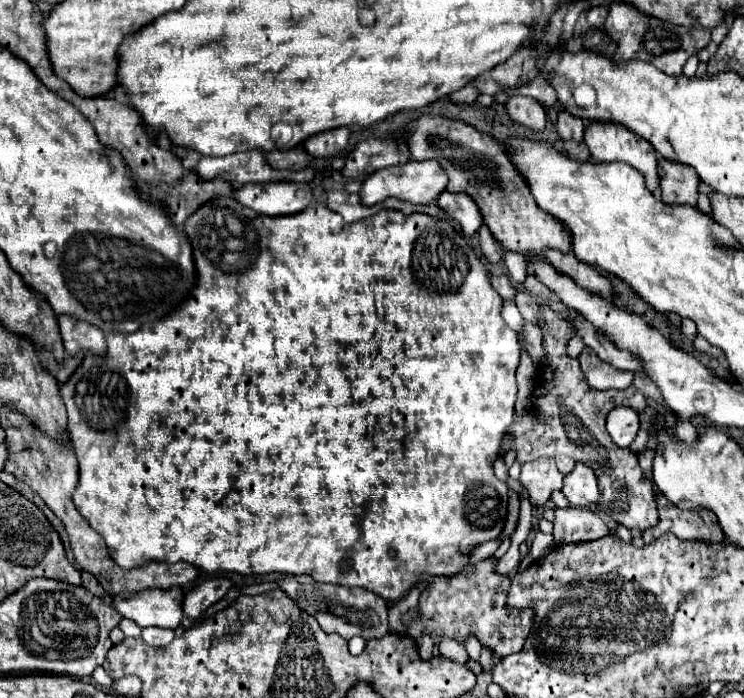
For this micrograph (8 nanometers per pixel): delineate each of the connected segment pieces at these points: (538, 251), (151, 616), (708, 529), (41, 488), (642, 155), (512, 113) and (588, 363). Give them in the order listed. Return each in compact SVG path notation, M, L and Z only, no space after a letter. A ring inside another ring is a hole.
M423 115L413 121L407 135L413 159L435 159L441 163L441 167L449 175L447 191L465 193L475 199L483 215L483 223L489 227L493 239L497 239L501 249L515 251L525 257L541 257L549 265L555 265L559 273L567 273L577 285L583 285L583 289L591 289L599 293L599 297L611 297L611 301L615 301L613 283L595 267L583 265L583 261L579 261L575 253L571 253L571 235L563 229L559 219L543 213L535 205L535 200L527 189L527 181L519 177L519 171L507 157L507 149L503 149L499 141L463 121L433 115Z
M171 587L167 591L163 591L163 589L145 589L141 593L137 593L137 597L133 597L133 595L131 597L123 597L123 595L115 595L113 597L115 609L123 617L135 621L141 629L145 629L145 627L177 629L179 623L181 623L181 617L183 617L181 603L183 603L183 589L179 589L179 587Z
M657 493L657 511L661 517L659 525L643 533L647 543L655 541L663 533L673 533L683 541L705 541L705 543L725 541L723 531L719 529L719 521L715 521L715 513L711 511L681 511L659 493Z
M1 405L1 427L7 433L7 445L11 451L5 471L13 473L17 479L27 483L47 503L47 507L63 521L71 539L71 549L77 559L77 565L95 575L95 549L107 549L107 545L103 537L91 529L91 525L73 505L73 491L79 485L79 465L75 453L71 449L63 449L59 443L41 433L27 417L7 409L5 405Z
M591 123L585 129L585 143L591 151L593 161L599 161L599 163L623 161L623 163L631 165L633 169L639 169L639 173L645 175L645 185L649 187L649 191L655 193L659 189L659 161L657 161L655 149L645 139L631 133L627 127L613 125L613 123Z
M521 95L509 97L505 109L515 125L521 125L533 133L541 133L547 125L547 113L543 105L533 97L521 97Z
M585 347L579 355L579 363L583 369L583 375L587 383L593 389L627 389L633 383L631 371L615 369L613 365L601 361L597 353L589 347Z

